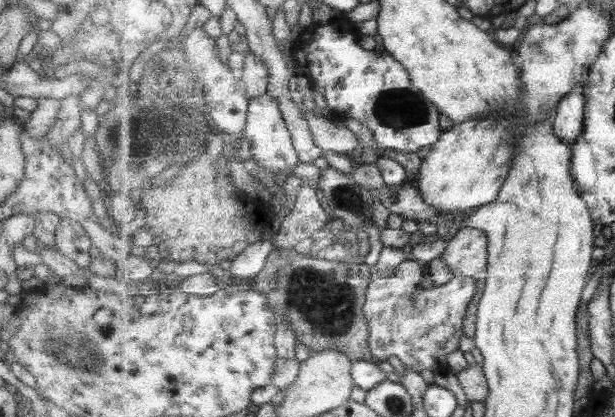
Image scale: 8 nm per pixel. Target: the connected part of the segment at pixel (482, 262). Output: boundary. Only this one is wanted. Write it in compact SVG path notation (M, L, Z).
M478 228L458 229L441 256L454 276L486 278L489 263L489 236Z

